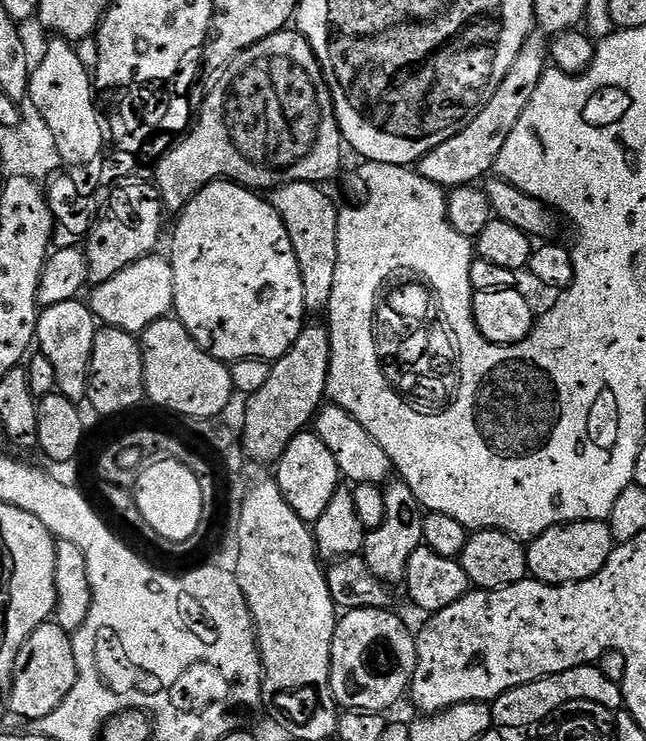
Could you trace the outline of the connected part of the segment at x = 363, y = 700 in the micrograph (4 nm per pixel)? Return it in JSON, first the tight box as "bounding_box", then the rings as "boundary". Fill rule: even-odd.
{"bounding_box":[328,608,416,714],"boundary":[[[367,608],[353,612],[345,611],[337,619],[328,684],[341,709],[384,714],[387,713],[387,708],[394,707],[403,696],[405,699],[416,669],[416,638],[413,629],[408,629],[394,613],[395,611],[387,608]]]}

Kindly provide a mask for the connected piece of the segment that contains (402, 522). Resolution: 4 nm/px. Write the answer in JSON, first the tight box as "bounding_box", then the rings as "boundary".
{"bounding_box":[362,479,426,586],"boundary":[[[389,479],[384,488],[384,497],[386,498],[384,524],[371,529],[365,535],[362,555],[368,563],[368,569],[376,577],[389,586],[400,586],[404,582],[410,554],[414,554],[414,550],[418,550],[424,543],[422,526],[426,512],[421,508],[418,498],[414,498],[410,486],[406,486],[406,482],[402,479]]]}

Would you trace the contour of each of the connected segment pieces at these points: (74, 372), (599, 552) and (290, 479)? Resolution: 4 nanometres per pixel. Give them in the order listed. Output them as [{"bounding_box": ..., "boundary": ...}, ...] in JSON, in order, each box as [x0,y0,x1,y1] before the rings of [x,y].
[{"bounding_box":[36,299,98,404],"boundary":[[[79,299],[43,309],[36,321],[36,342],[41,355],[53,363],[57,391],[77,404],[87,399],[88,368],[98,324],[87,303]]]},{"bounding_box":[527,520,614,584],"boundary":[[[575,520],[572,524],[557,524],[555,528],[546,530],[537,540],[527,545],[528,549],[528,571],[531,579],[540,580],[543,584],[573,584],[579,580],[588,580],[610,558],[614,541],[612,529],[602,520]]]},{"bounding_box":[274,430,342,522],"boundary":[[[312,430],[299,432],[292,439],[290,446],[286,446],[286,450],[281,454],[274,471],[276,485],[282,490],[290,510],[294,510],[294,514],[298,514],[298,518],[305,522],[314,522],[322,518],[330,498],[334,498],[337,488],[342,484],[338,462],[334,462],[334,454],[330,454],[326,442],[322,442],[322,438]]]}]

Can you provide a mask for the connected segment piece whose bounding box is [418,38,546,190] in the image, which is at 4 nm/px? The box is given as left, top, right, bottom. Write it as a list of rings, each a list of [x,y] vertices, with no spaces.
[[[536,39],[524,41],[522,50],[514,58],[514,66],[510,66],[498,90],[494,90],[494,98],[482,106],[478,118],[474,118],[474,122],[470,122],[462,134],[450,138],[450,142],[442,142],[442,146],[430,150],[430,154],[418,161],[418,171],[422,178],[434,182],[440,188],[451,190],[463,184],[483,181],[495,169],[498,154],[502,154],[502,146],[506,146],[506,138],[510,138],[510,130],[518,126],[522,110],[530,106],[530,98],[534,98],[534,90],[546,71],[544,44]]]

